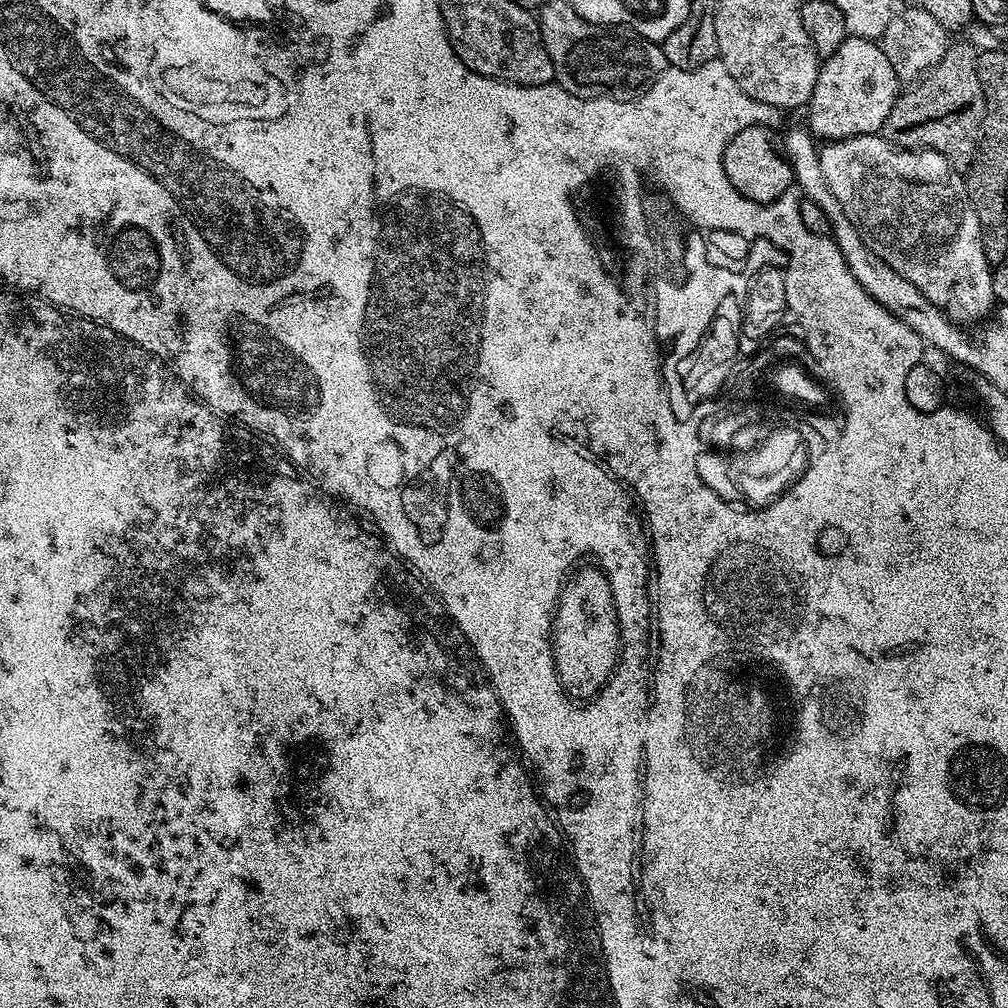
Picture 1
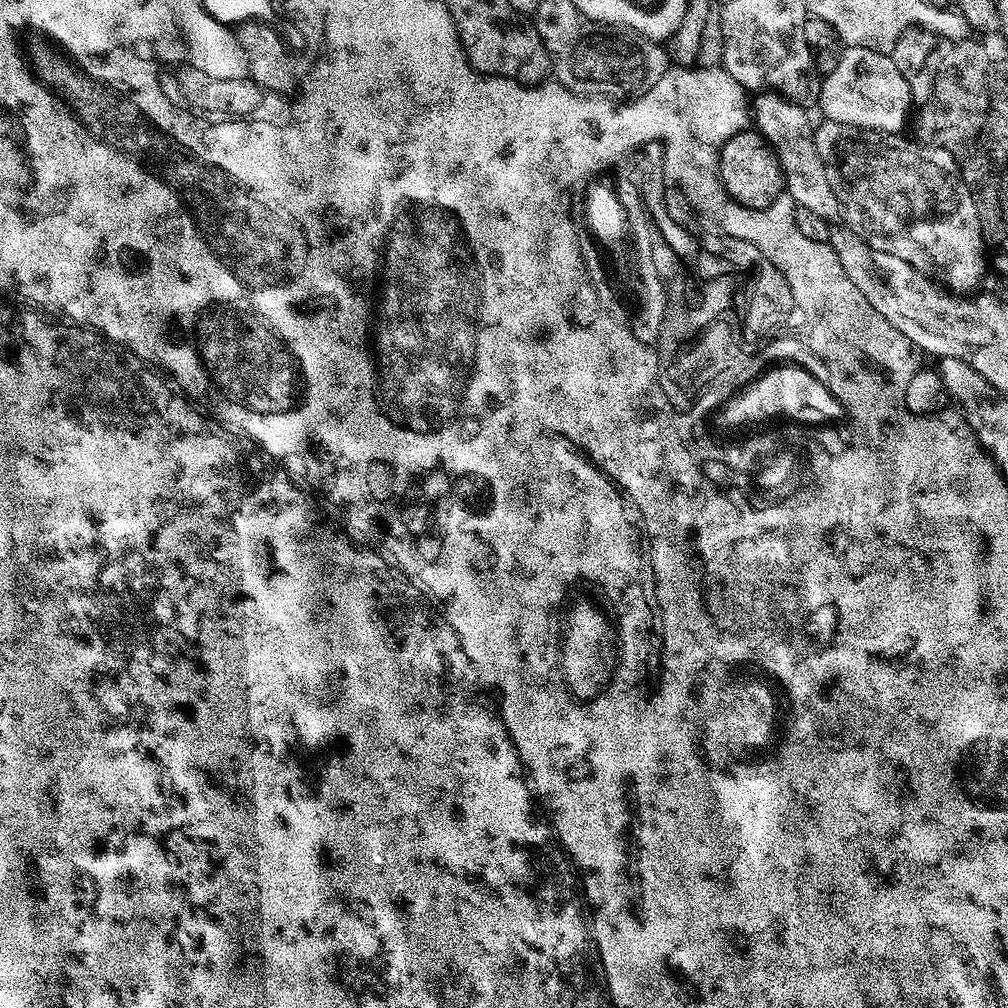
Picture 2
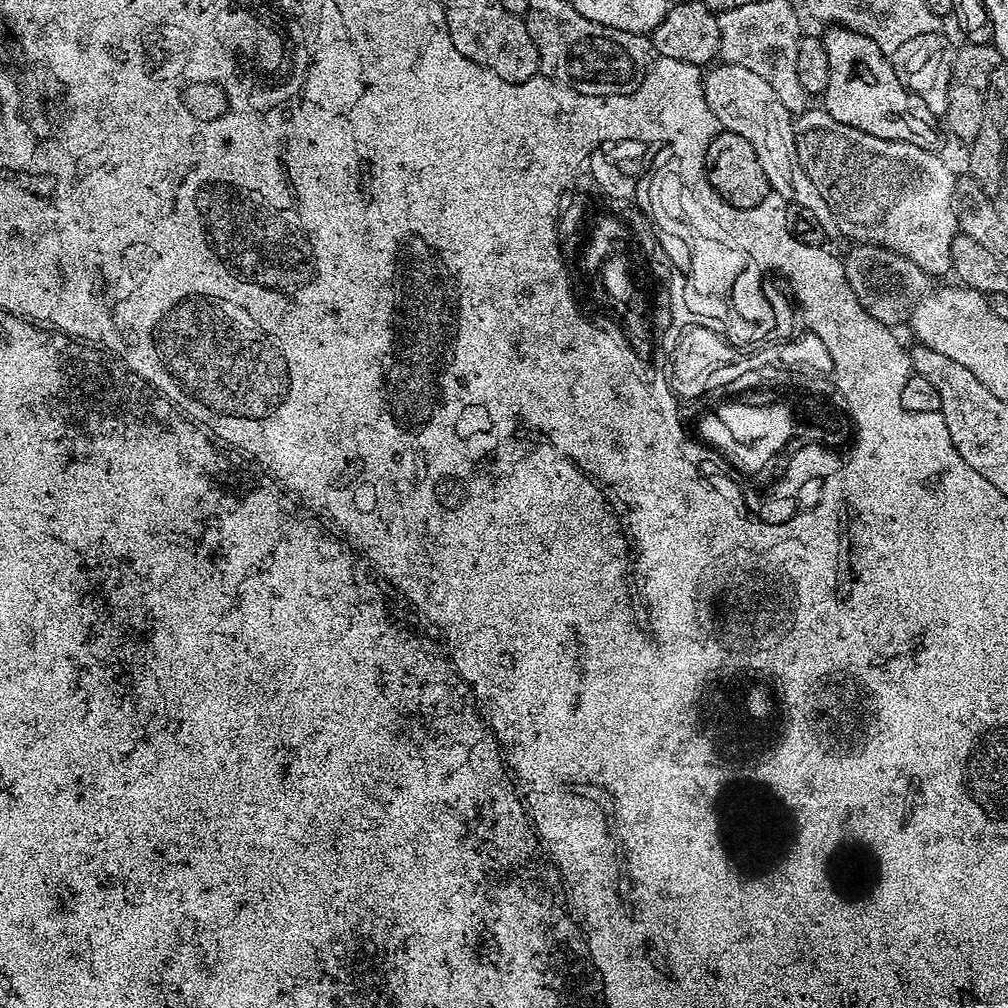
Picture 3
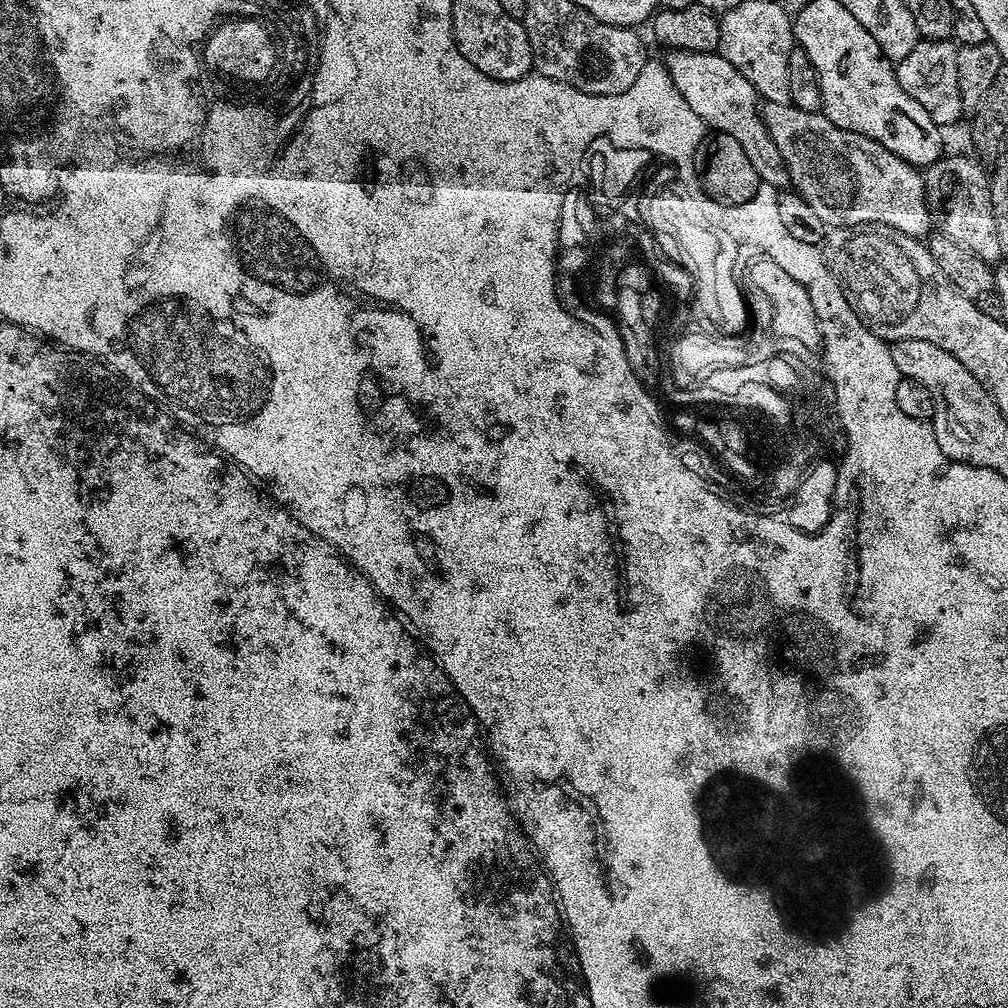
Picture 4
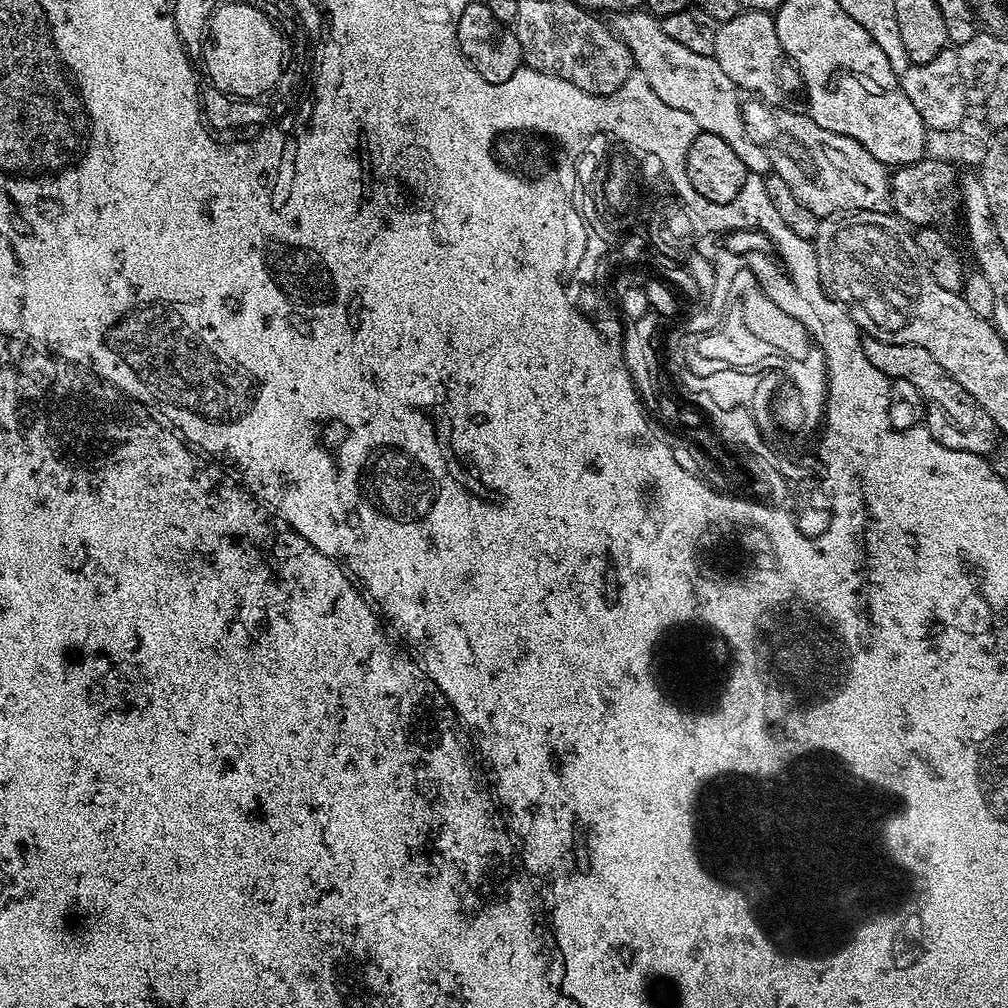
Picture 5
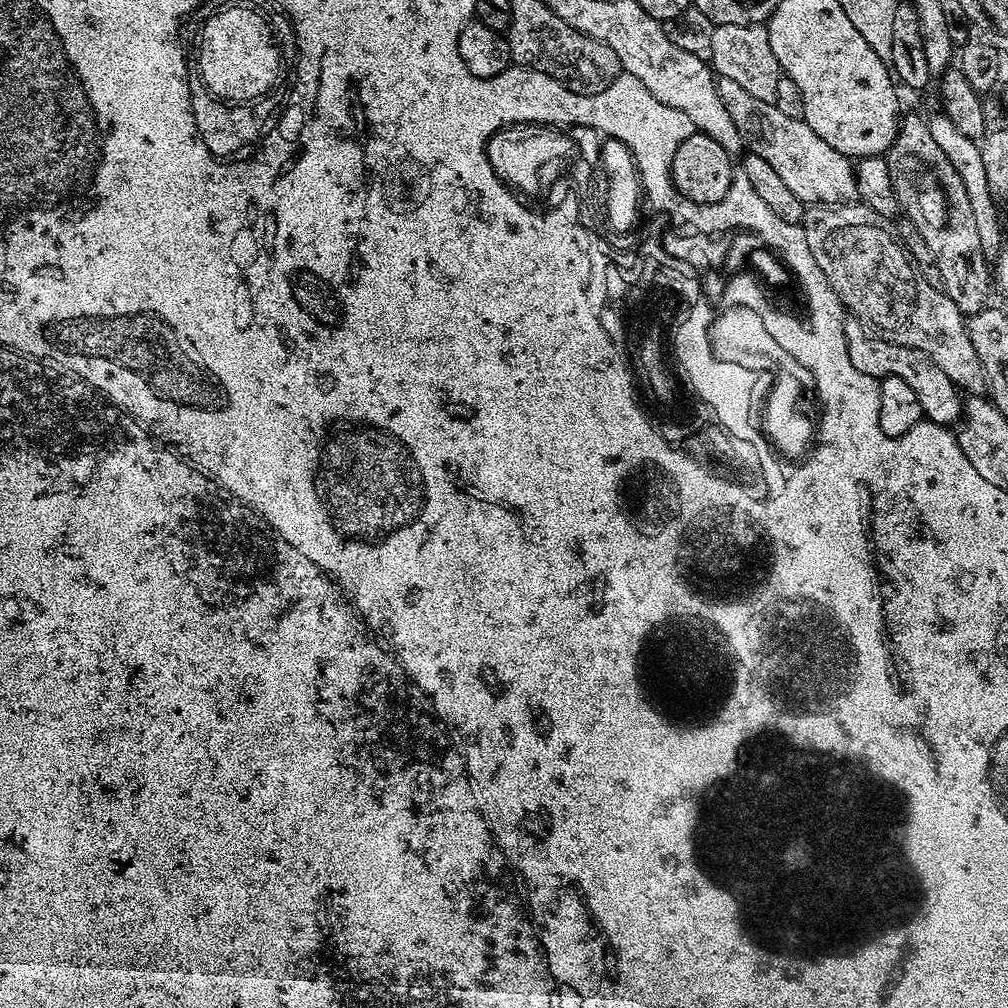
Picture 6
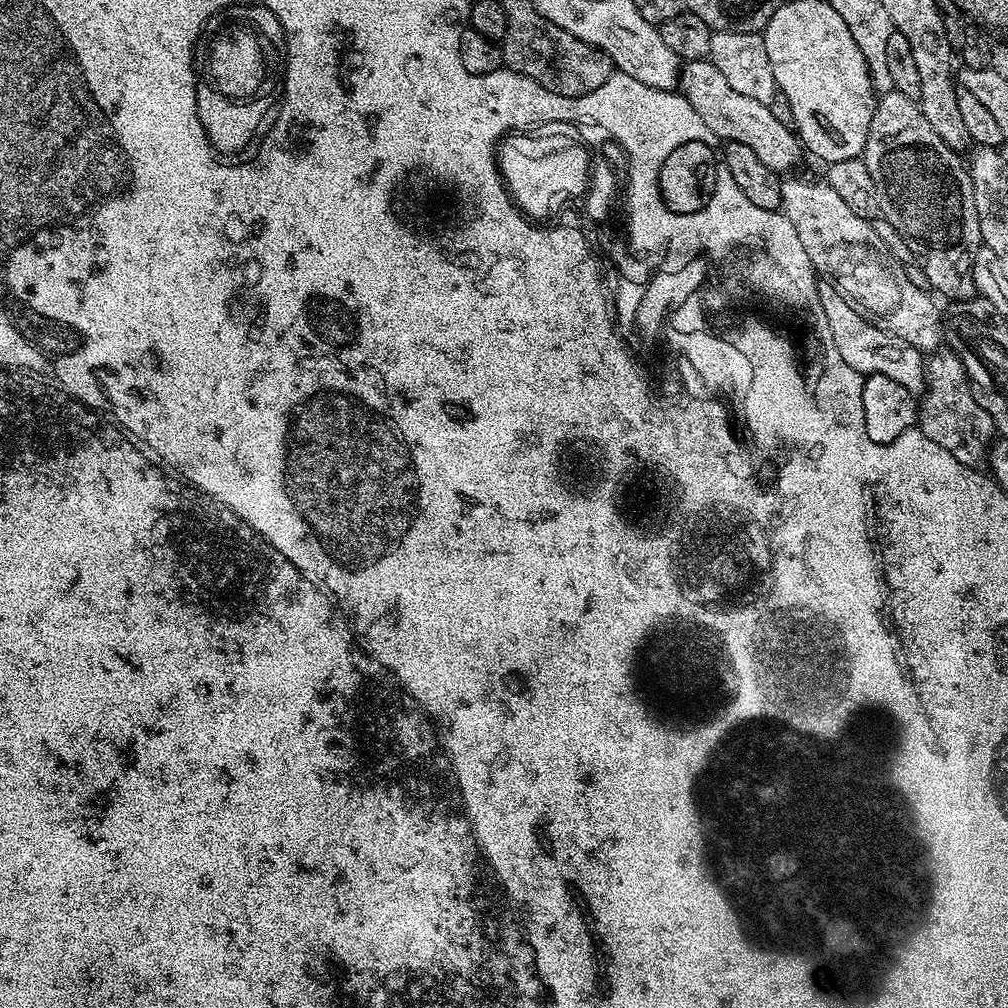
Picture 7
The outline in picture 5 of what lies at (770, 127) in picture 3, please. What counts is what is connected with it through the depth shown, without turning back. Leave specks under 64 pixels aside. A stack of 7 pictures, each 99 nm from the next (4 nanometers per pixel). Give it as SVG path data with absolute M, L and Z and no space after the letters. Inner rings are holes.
M625 10L611 17L610 27L621 36L632 55L633 65L646 74L646 82L654 86L654 94L662 98L666 106L686 110L694 118L697 129L710 134L718 134L734 149L734 154L742 158L749 172L768 174L772 163L766 150L757 140L750 138L744 121L742 92L730 78L726 78L722 66L718 66L715 56L694 54L679 42L674 42L660 29L660 20L647 10Z

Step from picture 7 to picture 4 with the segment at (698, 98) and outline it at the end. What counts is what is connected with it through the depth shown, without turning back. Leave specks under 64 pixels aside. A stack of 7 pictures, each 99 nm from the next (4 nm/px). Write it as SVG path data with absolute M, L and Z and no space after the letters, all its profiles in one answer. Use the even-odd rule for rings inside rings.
M765 103L762 115L768 133L778 146L778 154L782 154L782 162L788 169L791 187L799 192L803 200L810 202L814 214L818 214L818 218L822 218L822 222L829 229L858 228L862 224L885 224L894 230L902 230L902 234L910 234L917 238L927 237L933 231L934 216L933 213L932 216L928 213L928 204L924 201L926 180L921 169L915 164L898 158L898 154L886 150L886 146L862 134L854 134L850 130L834 126L834 122L830 122L823 111L807 112L797 108L793 103Z

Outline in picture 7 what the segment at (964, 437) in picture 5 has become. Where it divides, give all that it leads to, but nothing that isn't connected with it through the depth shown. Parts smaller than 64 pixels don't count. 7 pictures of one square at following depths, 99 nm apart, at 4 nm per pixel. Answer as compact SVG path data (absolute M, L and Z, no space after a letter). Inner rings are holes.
M821 283L818 297L822 310L826 310L826 322L830 322L830 335L834 337L834 346L838 354L842 354L842 362L846 362L846 366L864 376L886 374L886 378L894 378L894 382L906 386L906 390L913 394L923 393L926 360L920 349L910 346L910 342L894 334L886 334L886 330L878 330L873 324L869 324L866 318L862 318L862 314L846 306L838 290L834 290L831 284Z

